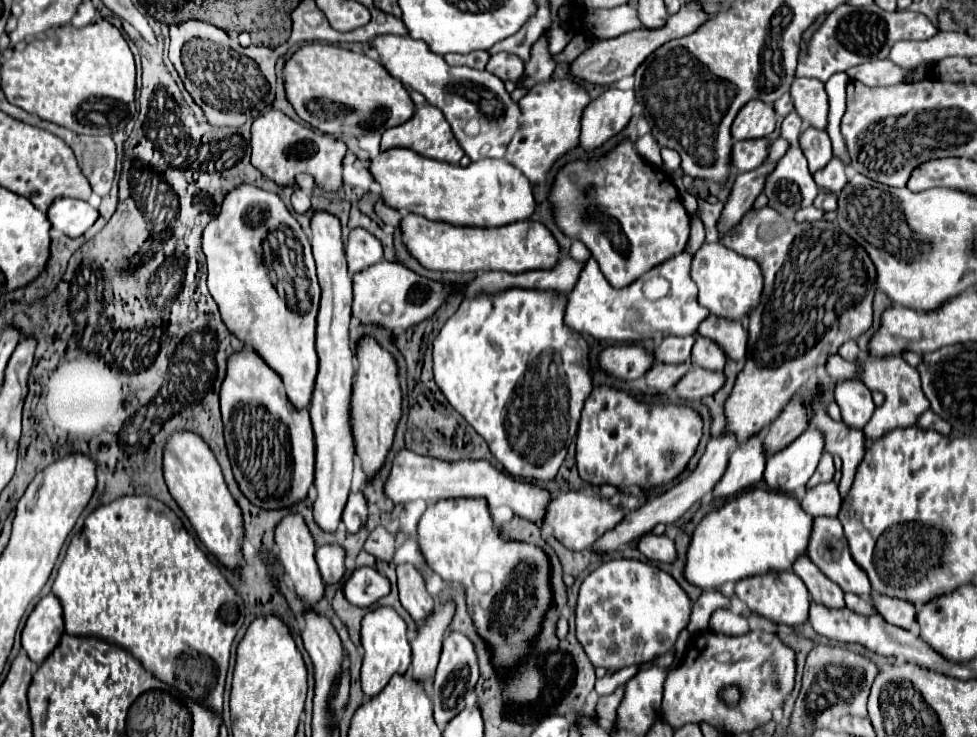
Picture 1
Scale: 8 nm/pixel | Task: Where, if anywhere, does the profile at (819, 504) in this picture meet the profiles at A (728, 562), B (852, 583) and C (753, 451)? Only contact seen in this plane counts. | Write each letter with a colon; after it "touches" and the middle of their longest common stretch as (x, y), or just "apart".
A: touches (805, 509)
B: touches (826, 516)
C: apart

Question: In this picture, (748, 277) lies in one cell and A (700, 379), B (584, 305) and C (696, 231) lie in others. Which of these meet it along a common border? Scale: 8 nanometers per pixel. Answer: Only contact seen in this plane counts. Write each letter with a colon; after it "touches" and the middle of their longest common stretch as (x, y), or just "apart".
A: apart
B: touches (696, 297)
C: touches (699, 248)

